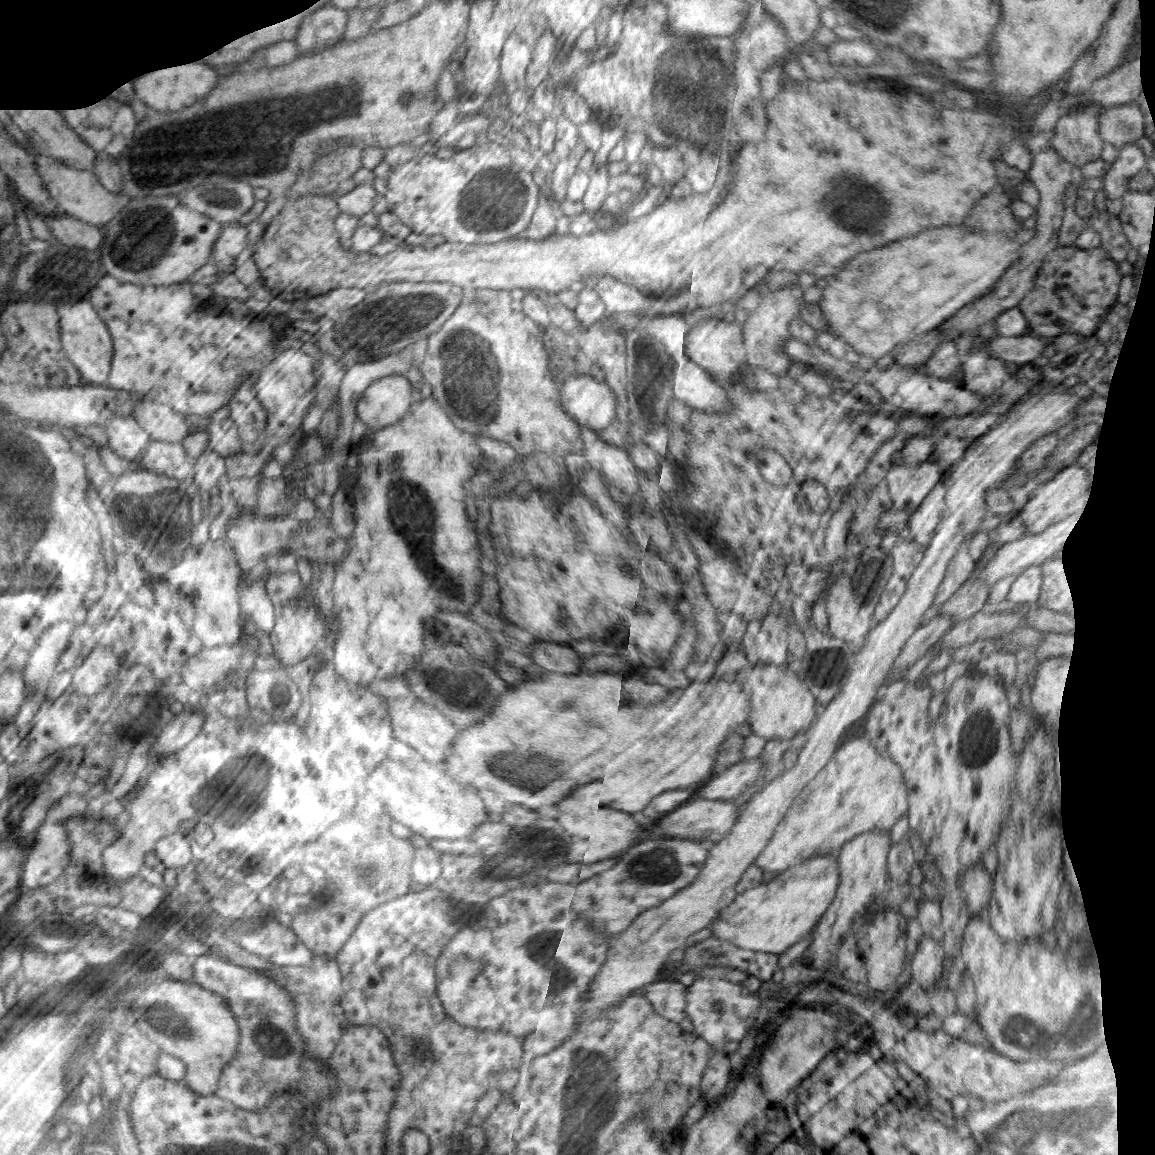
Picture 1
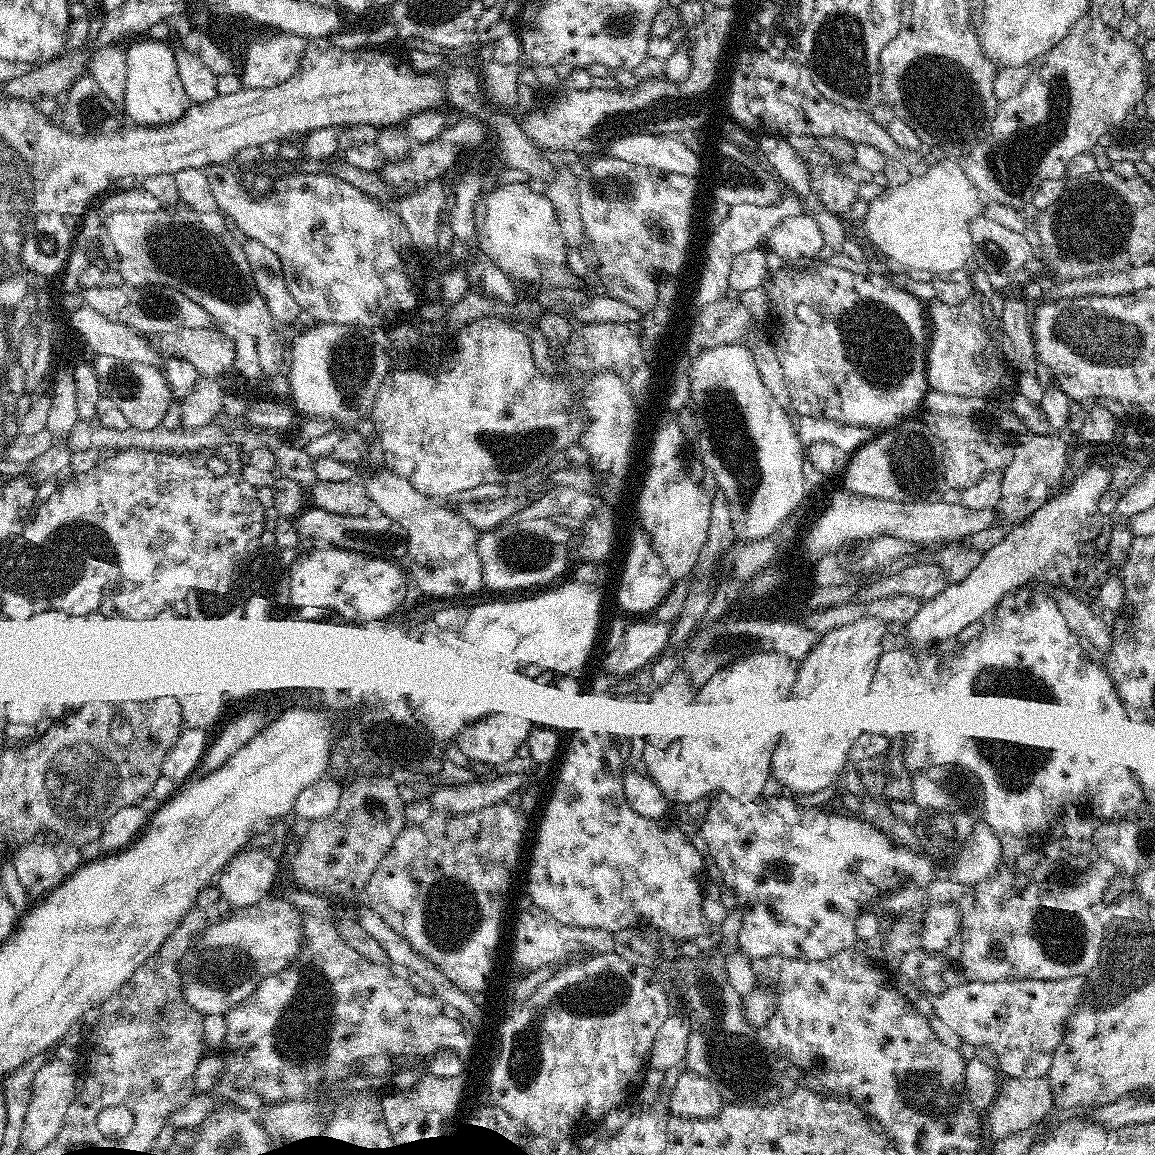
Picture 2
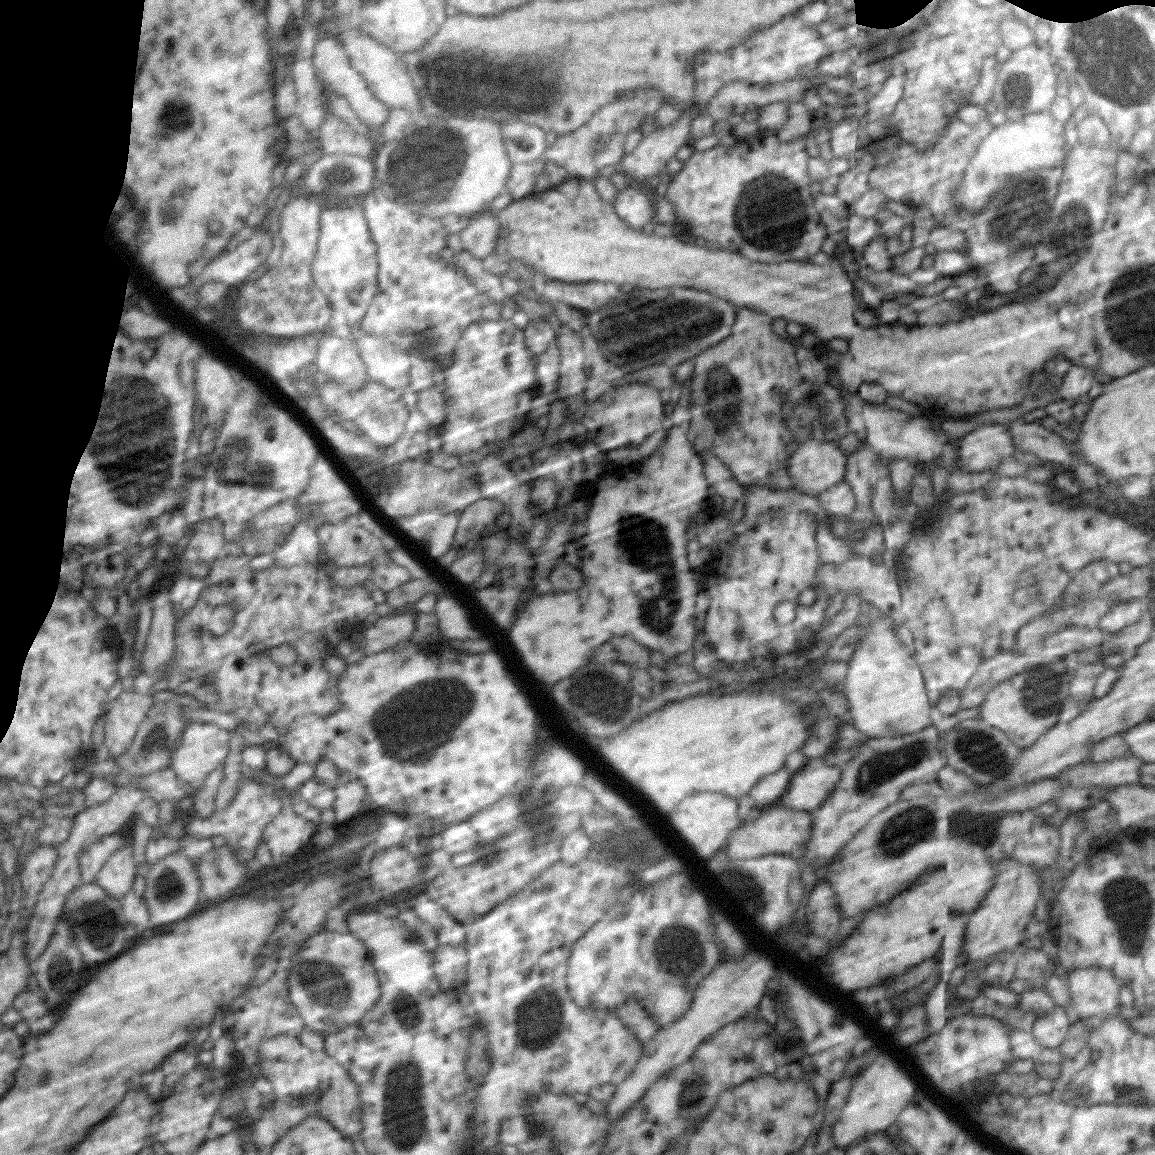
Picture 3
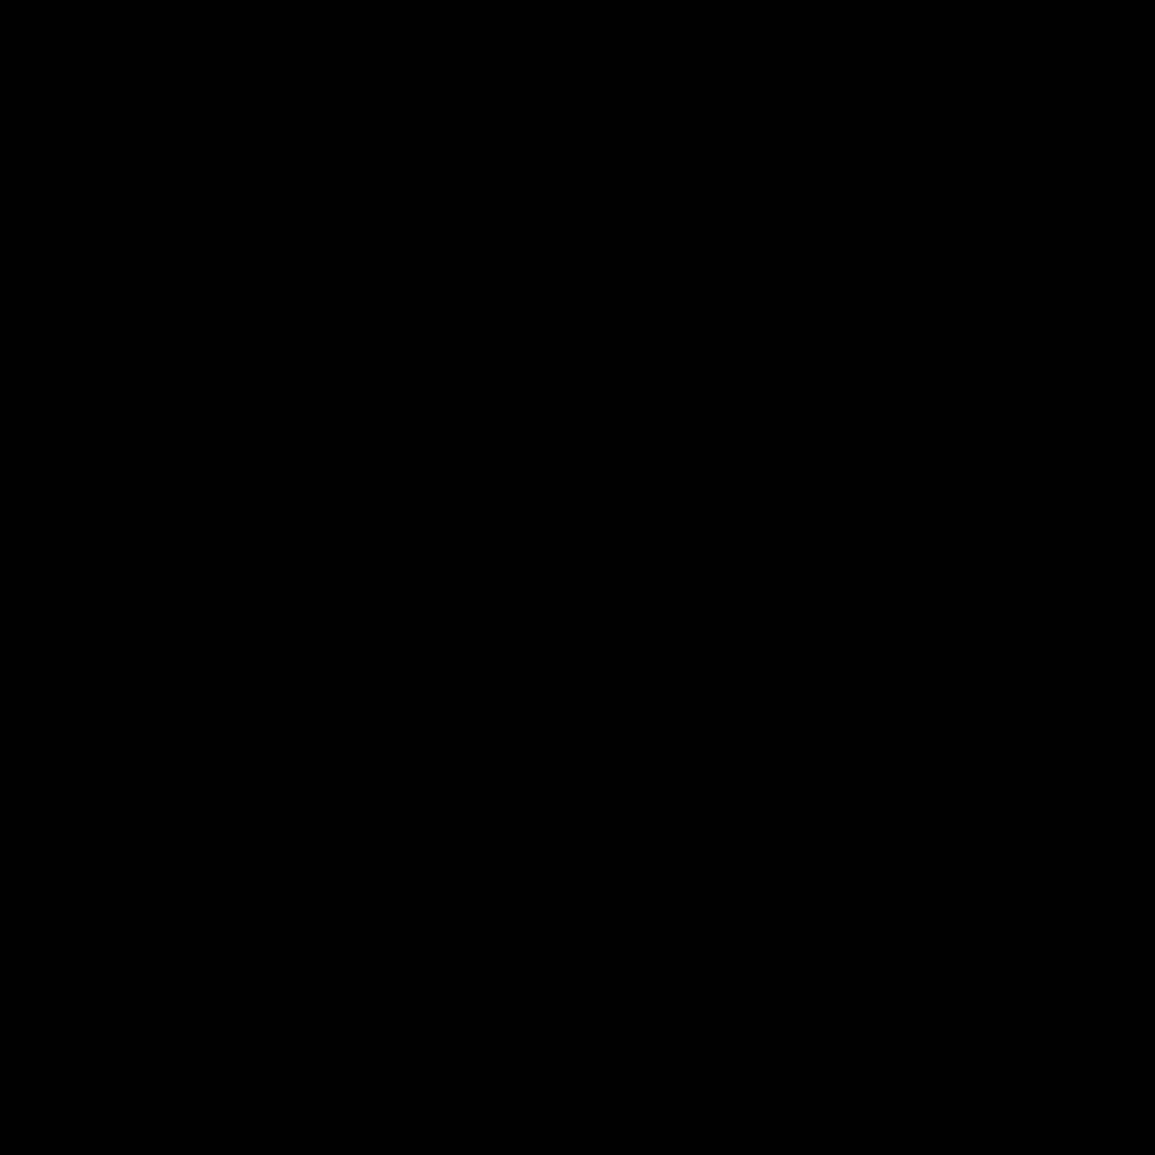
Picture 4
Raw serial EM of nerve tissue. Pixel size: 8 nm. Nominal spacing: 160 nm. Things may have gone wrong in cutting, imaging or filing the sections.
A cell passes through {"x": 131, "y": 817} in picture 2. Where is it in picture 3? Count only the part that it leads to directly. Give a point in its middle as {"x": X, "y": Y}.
{"x": 288, "y": 833}

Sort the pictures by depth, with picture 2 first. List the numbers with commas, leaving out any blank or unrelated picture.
2, 3, 1

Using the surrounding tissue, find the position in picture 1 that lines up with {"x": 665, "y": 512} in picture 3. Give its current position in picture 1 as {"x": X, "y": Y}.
{"x": 435, "y": 475}

